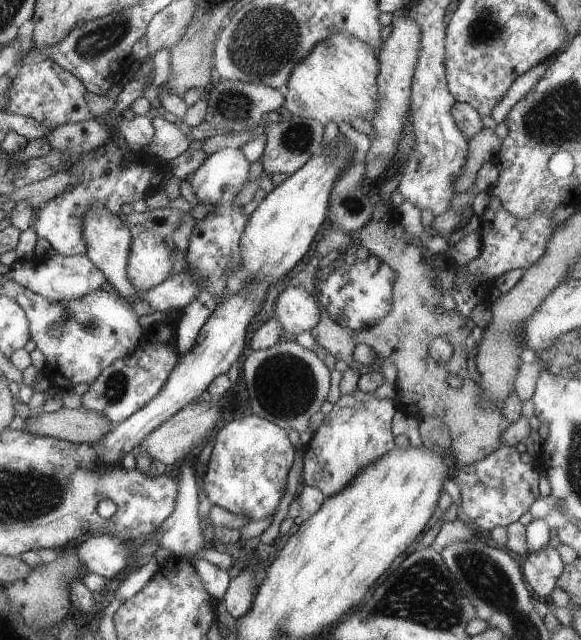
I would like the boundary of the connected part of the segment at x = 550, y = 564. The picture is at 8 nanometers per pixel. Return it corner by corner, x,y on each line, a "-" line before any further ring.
549,544
526,556
521,570
534,598
549,600
564,566
558,550

